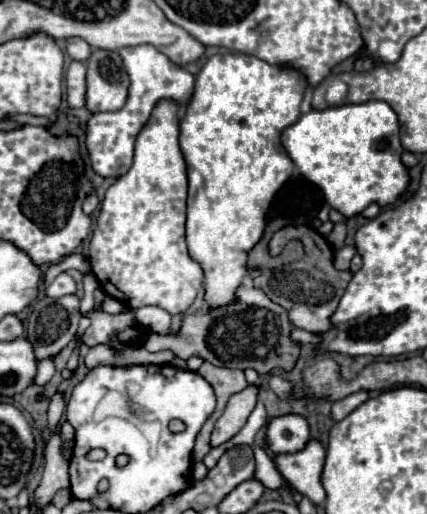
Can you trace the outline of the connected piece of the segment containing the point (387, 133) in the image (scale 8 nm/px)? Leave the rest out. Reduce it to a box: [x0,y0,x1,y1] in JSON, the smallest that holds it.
[281,101,409,217]

